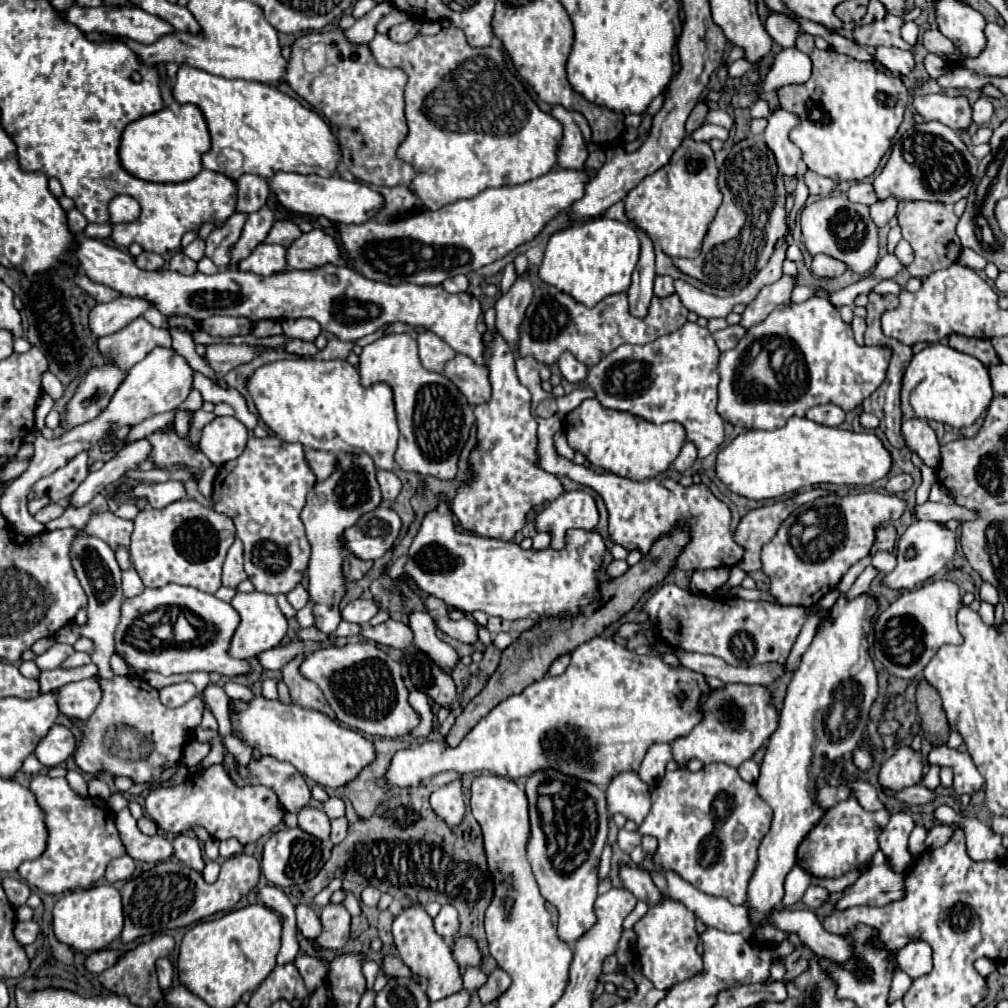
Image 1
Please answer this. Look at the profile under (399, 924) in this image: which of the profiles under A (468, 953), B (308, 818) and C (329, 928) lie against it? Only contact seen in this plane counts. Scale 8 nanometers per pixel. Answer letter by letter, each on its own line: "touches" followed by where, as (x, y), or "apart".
A: touches (454, 958)
B: apart
C: apart

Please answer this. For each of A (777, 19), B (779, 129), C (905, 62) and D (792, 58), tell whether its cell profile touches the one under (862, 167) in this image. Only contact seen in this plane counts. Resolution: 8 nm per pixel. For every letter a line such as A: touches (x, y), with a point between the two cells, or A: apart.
A: touches (797, 39)
B: touches (792, 129)
C: touches (891, 72)
D: touches (811, 69)

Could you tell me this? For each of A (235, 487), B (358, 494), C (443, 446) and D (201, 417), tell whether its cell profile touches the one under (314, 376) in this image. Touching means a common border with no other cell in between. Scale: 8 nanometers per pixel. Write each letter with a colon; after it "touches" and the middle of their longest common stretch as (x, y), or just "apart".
A: touches (289, 441)
B: touches (360, 454)
C: touches (394, 407)
D: apart

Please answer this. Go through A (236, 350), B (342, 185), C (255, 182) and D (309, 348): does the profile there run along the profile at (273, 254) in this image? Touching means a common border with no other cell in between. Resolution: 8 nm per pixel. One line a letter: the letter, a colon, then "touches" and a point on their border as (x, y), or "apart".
A: apart
B: apart
C: apart
D: apart

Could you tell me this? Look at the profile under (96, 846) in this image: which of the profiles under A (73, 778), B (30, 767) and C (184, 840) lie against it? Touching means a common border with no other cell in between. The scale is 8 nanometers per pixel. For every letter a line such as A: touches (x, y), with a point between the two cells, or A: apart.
A: touches (74, 789)
B: touches (38, 773)
C: apart

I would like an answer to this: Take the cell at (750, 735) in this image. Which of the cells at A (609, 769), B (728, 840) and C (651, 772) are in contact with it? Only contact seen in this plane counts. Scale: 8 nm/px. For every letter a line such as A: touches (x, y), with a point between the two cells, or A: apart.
A: touches (697, 723)
B: touches (722, 763)
C: touches (671, 750)

